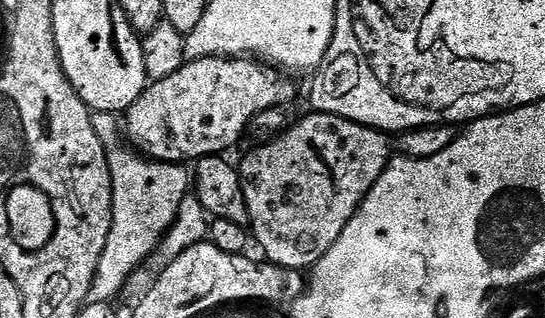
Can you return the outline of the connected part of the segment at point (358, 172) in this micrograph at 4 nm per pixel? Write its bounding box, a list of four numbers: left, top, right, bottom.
[237,112,393,271]

